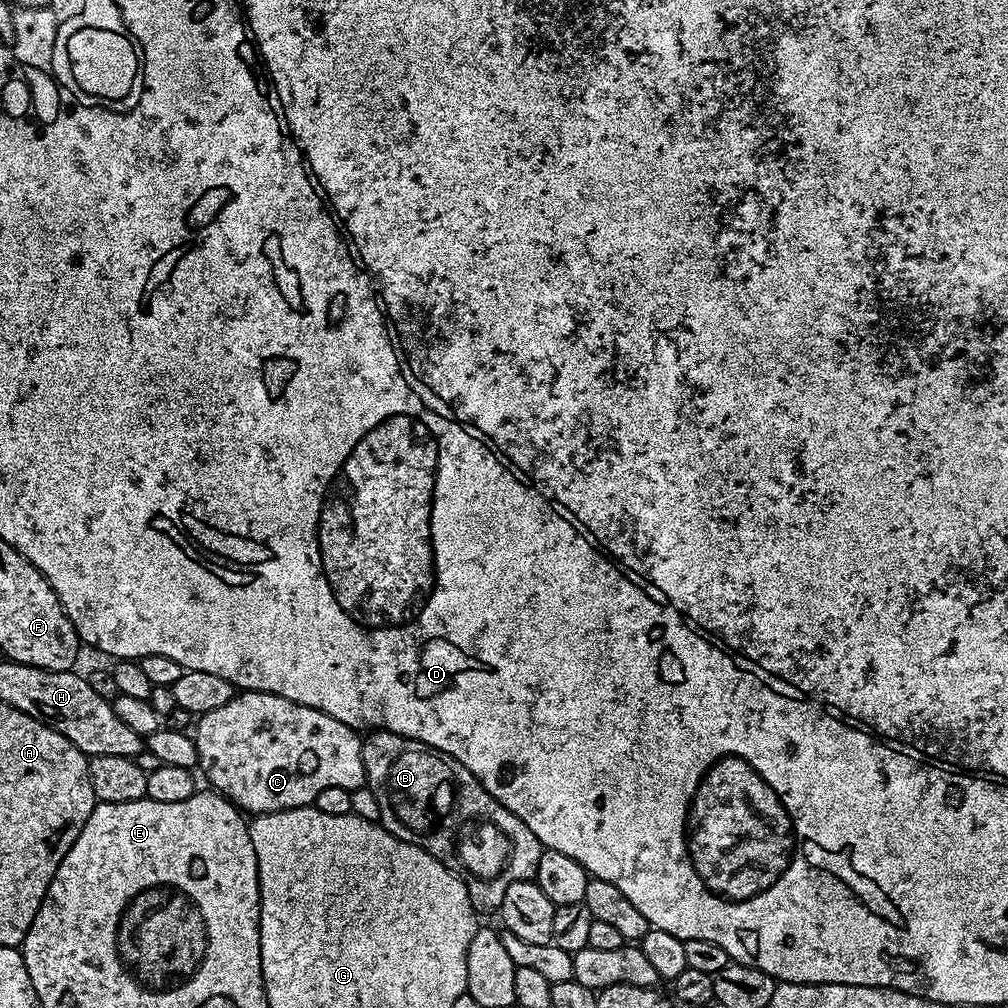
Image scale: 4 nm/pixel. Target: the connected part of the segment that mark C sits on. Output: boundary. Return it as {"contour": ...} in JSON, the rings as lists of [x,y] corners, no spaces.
{"contour":[[[244,690],[233,695],[226,706],[205,712],[197,720],[200,721],[196,724],[194,739],[199,771],[204,771],[205,778],[212,783],[209,785],[215,791],[228,797],[245,814],[306,808],[315,805],[318,794],[329,786],[350,789],[365,787],[364,746],[361,737],[356,737],[359,736],[357,729],[338,722],[338,718],[316,708],[269,692]]]}

